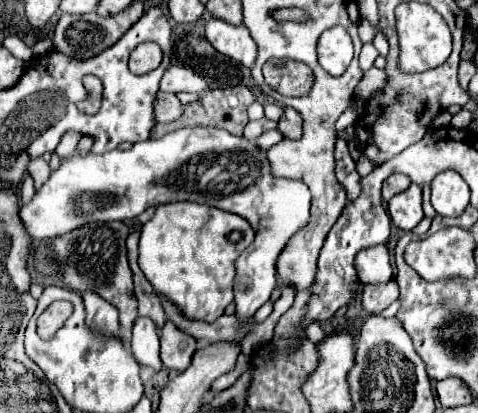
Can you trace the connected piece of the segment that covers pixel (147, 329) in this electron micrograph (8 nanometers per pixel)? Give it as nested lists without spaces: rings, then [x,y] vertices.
[[[136,318],[132,328],[132,354],[142,366],[150,366],[156,372],[162,368],[162,360],[158,356],[160,340],[158,340],[158,328],[148,318]]]

